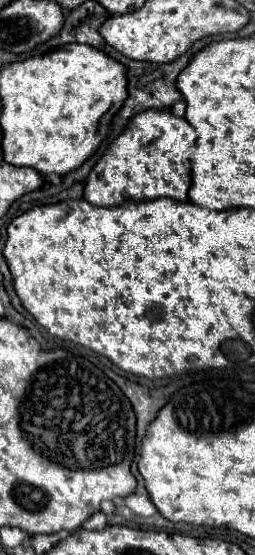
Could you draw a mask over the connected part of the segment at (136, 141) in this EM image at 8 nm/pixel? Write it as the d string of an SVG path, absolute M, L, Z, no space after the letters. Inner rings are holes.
M148 109L128 123L128 129L114 139L86 179L84 199L96 207L118 207L126 201L146 201L168 197L180 203L188 201L192 179L190 159L194 157L196 131L186 119L170 111Z

